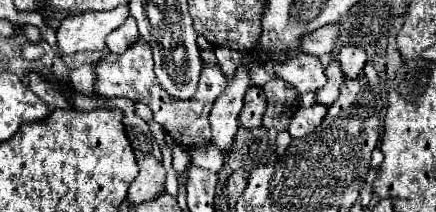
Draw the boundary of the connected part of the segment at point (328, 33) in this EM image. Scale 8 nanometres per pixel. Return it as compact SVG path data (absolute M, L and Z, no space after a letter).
M327 24L323 28L317 28L315 32L303 36L299 52L311 54L311 56L317 56L317 58L325 56L325 54L331 54L337 36L339 36L339 26L337 24Z

